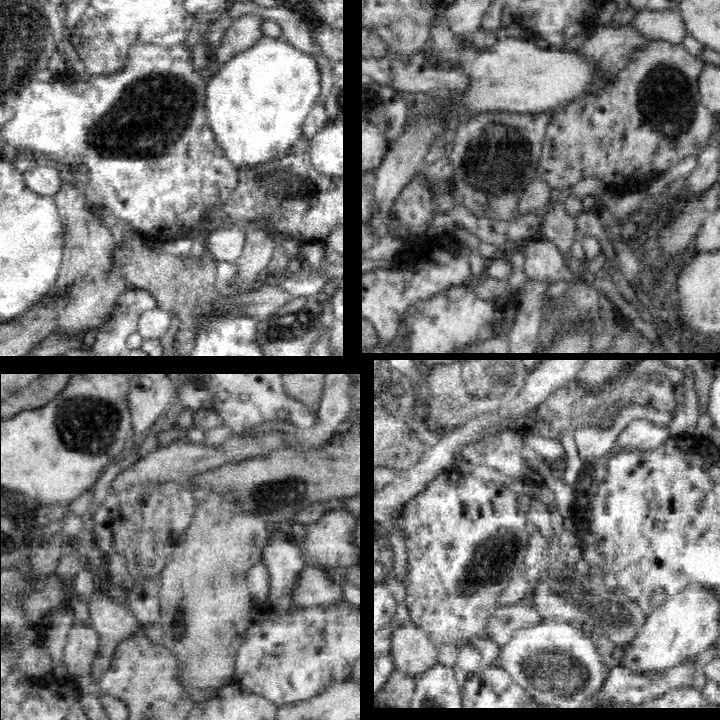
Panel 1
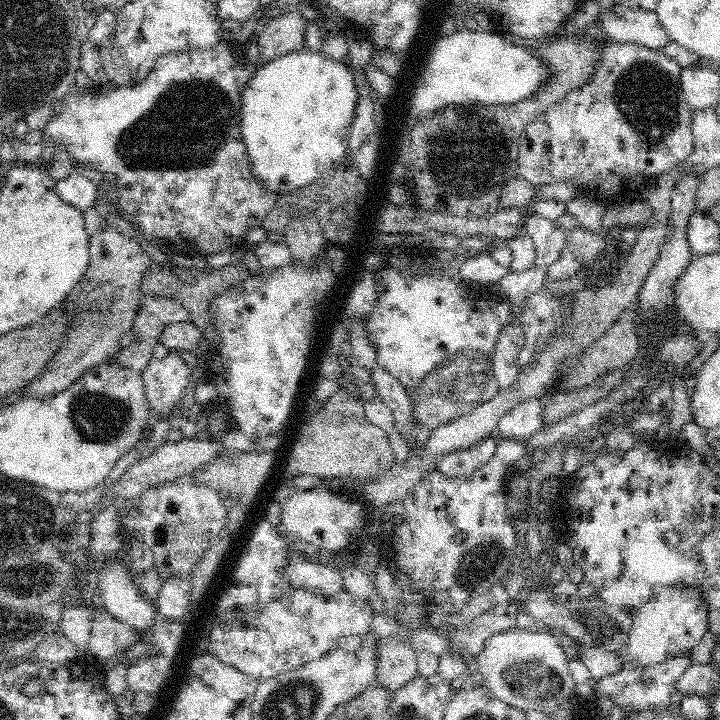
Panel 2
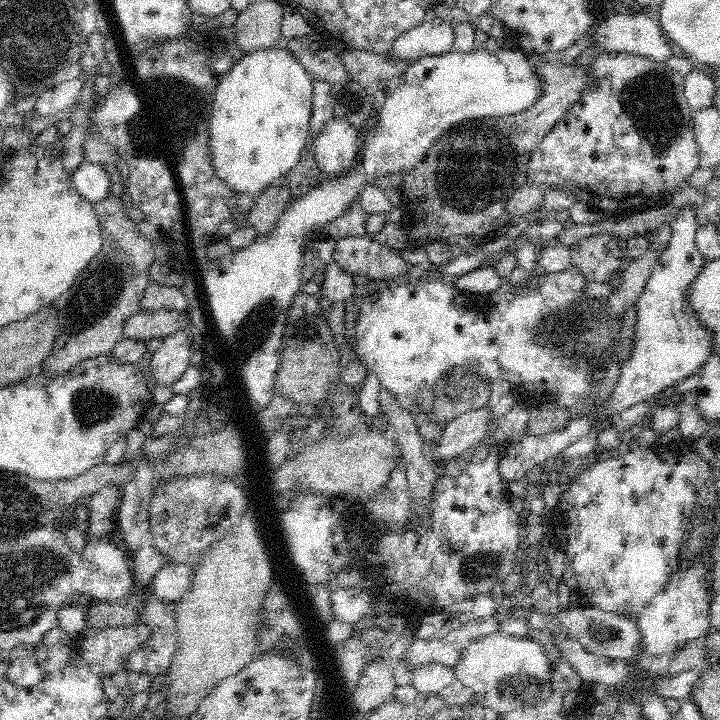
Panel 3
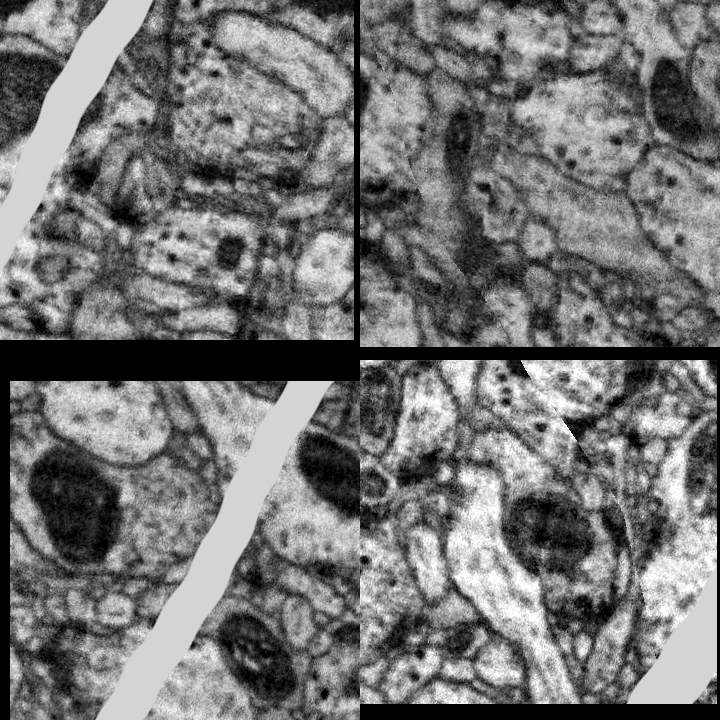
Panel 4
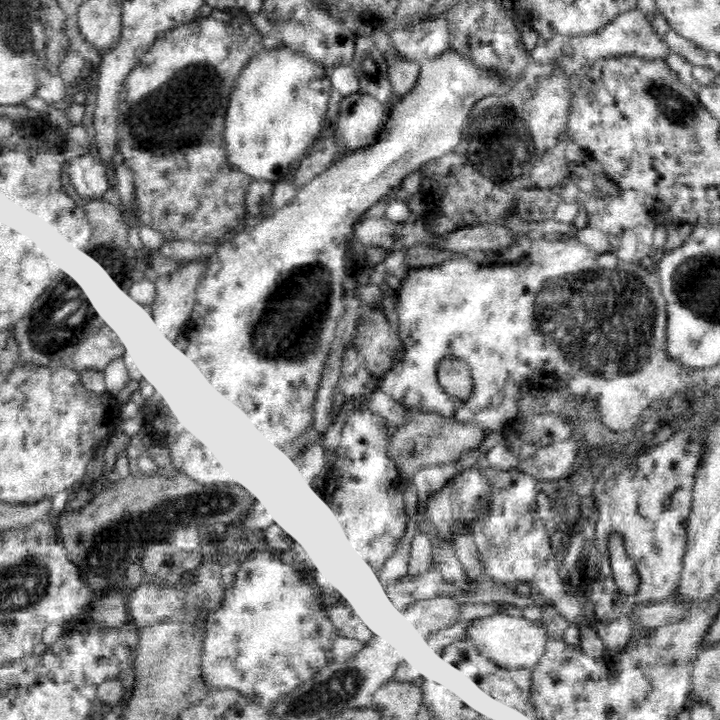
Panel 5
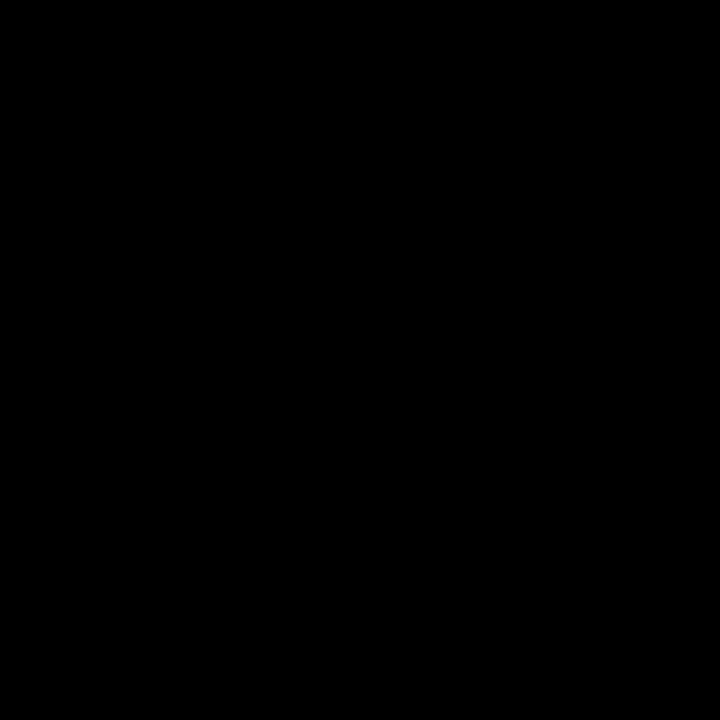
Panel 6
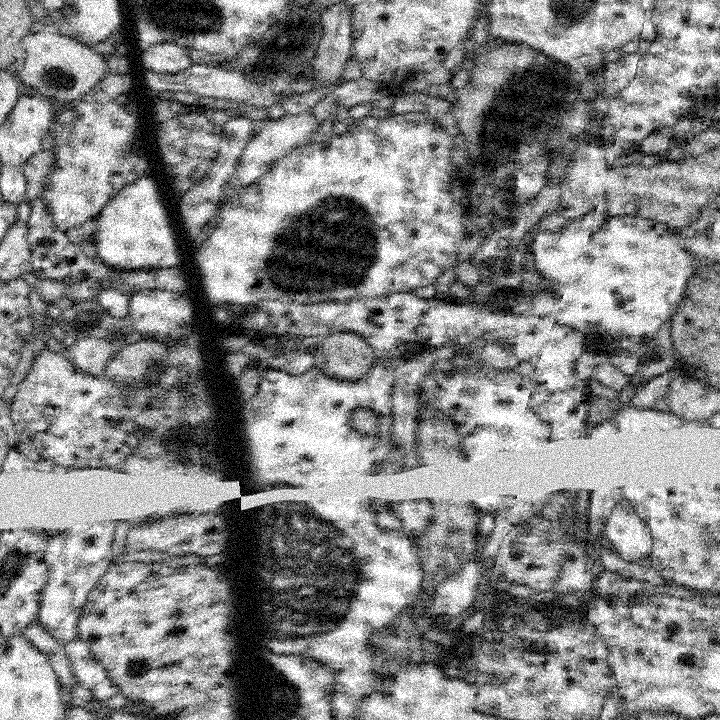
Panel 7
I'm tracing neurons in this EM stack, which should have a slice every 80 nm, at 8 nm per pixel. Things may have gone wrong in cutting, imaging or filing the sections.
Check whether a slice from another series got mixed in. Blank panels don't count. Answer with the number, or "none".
none

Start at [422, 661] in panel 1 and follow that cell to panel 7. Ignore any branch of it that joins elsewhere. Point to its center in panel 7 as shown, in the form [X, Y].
[689, 400]

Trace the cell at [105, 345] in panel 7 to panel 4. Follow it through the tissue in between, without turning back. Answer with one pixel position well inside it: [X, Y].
[425, 551]

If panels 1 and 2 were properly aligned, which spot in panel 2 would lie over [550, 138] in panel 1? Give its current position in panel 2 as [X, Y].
[526, 137]

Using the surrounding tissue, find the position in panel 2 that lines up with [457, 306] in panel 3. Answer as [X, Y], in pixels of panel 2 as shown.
[459, 293]

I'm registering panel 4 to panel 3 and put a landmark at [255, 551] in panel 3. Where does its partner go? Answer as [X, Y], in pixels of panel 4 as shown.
[526, 173]

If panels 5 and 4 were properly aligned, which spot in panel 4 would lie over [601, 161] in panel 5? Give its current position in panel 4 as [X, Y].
[578, 412]

